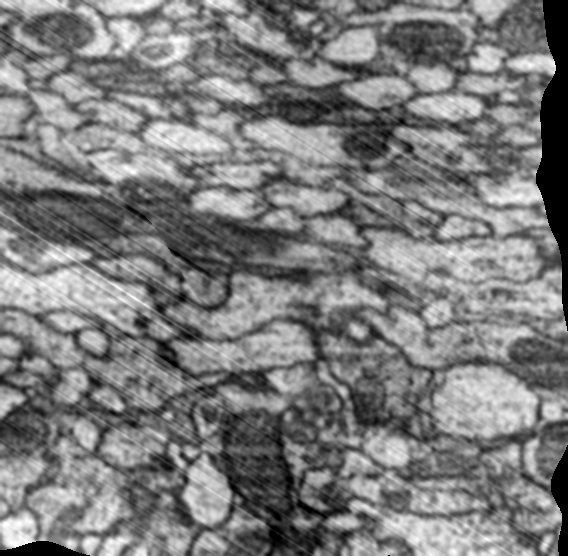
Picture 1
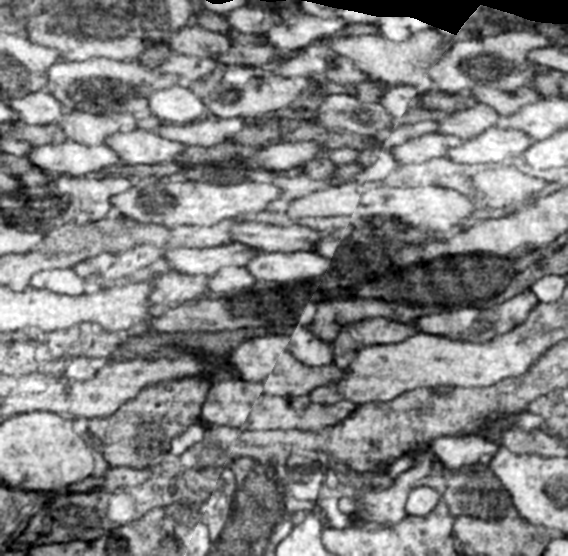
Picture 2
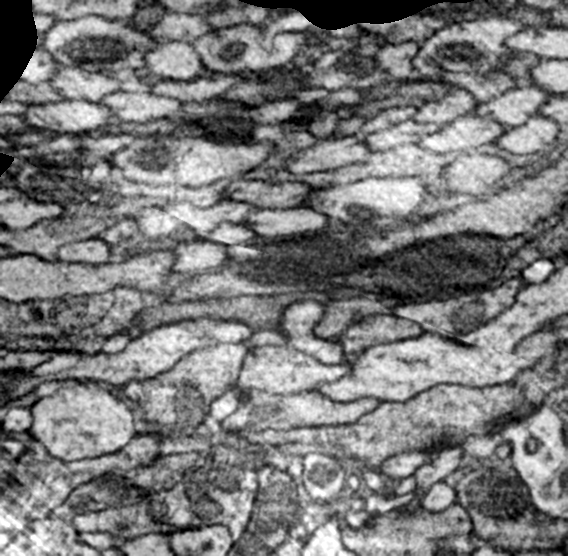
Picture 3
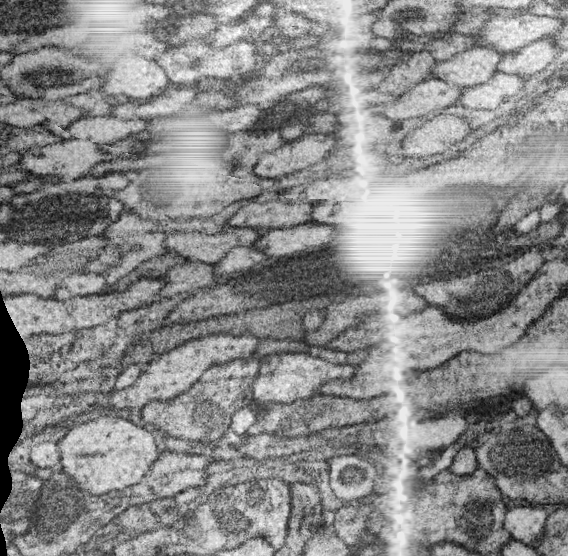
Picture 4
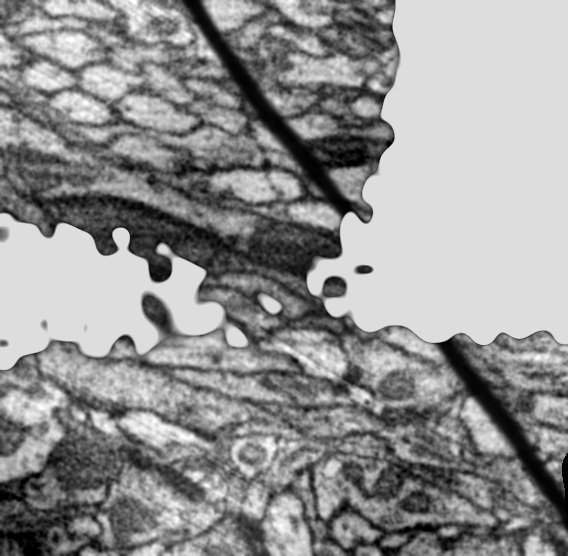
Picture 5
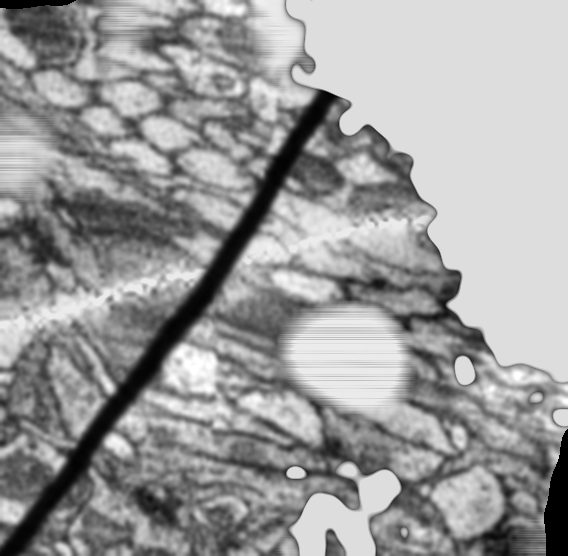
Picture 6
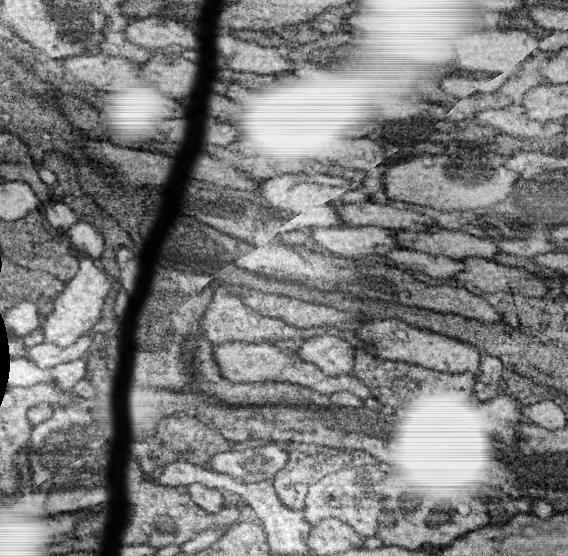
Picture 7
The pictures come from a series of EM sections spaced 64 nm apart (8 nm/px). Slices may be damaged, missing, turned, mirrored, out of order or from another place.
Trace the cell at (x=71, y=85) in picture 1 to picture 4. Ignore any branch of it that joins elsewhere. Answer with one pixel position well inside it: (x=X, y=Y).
(x=408, y=73)

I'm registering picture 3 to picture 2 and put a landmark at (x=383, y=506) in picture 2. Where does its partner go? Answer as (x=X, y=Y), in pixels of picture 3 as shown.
(x=402, y=504)

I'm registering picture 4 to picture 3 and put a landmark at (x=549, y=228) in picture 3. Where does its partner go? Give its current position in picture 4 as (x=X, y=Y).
(x=535, y=179)

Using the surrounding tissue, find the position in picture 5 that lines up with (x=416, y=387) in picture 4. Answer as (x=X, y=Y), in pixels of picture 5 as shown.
(x=182, y=389)

